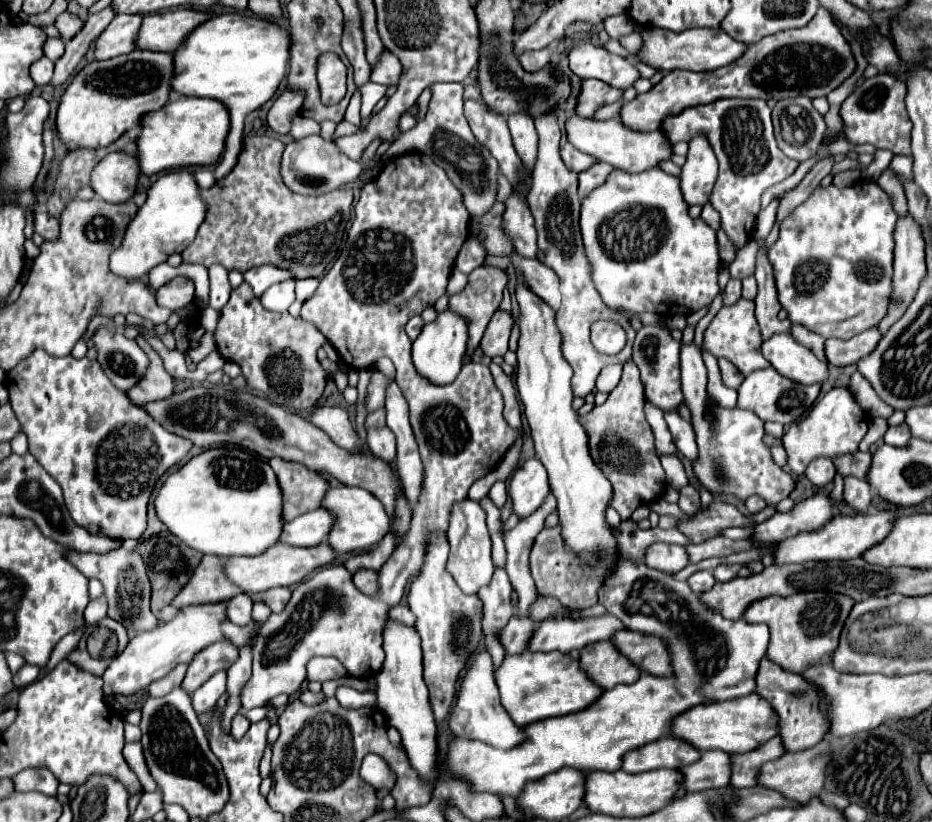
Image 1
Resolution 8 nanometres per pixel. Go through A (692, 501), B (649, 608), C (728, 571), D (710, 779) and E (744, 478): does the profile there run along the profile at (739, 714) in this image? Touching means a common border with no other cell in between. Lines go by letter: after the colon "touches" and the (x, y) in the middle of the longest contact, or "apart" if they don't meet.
A: apart
B: touches (730, 699)
C: apart
D: touches (717, 749)
E: apart

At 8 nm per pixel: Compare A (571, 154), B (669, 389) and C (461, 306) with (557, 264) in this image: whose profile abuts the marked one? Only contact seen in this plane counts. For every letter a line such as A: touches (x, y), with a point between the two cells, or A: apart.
A: touches (568, 168)
B: touches (632, 345)
C: apart

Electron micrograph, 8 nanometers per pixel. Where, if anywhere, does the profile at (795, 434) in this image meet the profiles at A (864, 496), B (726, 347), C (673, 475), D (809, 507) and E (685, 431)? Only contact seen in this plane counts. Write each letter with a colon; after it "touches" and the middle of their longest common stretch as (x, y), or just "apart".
A: apart
B: apart
C: apart
D: apart
E: apart

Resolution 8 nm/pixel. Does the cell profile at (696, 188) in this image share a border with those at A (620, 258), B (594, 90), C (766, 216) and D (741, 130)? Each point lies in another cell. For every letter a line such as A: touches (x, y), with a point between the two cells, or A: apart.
A: touches (681, 193)
B: apart
C: apart
D: touches (714, 155)

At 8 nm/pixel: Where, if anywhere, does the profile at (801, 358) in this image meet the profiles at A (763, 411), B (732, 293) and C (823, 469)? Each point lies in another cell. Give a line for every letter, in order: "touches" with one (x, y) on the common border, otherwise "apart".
A: touches (793, 379)
B: apart
C: apart

